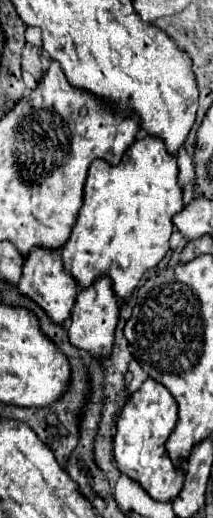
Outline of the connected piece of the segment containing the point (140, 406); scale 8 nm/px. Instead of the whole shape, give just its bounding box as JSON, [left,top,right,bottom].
[114,378,184,502]

